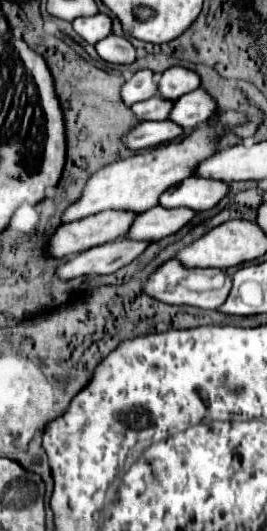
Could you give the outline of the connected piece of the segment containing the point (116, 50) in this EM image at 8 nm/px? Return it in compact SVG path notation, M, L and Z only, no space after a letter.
M110 34L96 44L96 50L100 58L110 64L132 64L136 60L136 48L124 36Z

